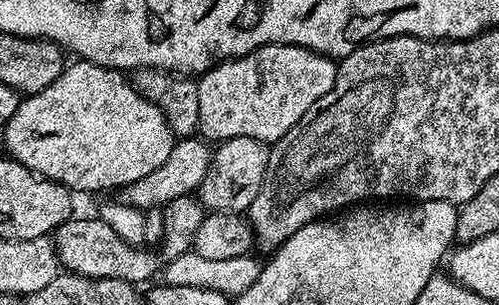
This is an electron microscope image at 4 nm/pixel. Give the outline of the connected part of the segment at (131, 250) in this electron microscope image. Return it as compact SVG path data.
M71 216L67 222L60 224L52 235L52 240L59 252L60 262L67 271L83 274L89 278L111 278L135 284L149 283L154 273L159 273L160 262L150 250L141 245L124 240L102 222L101 218L78 218Z

